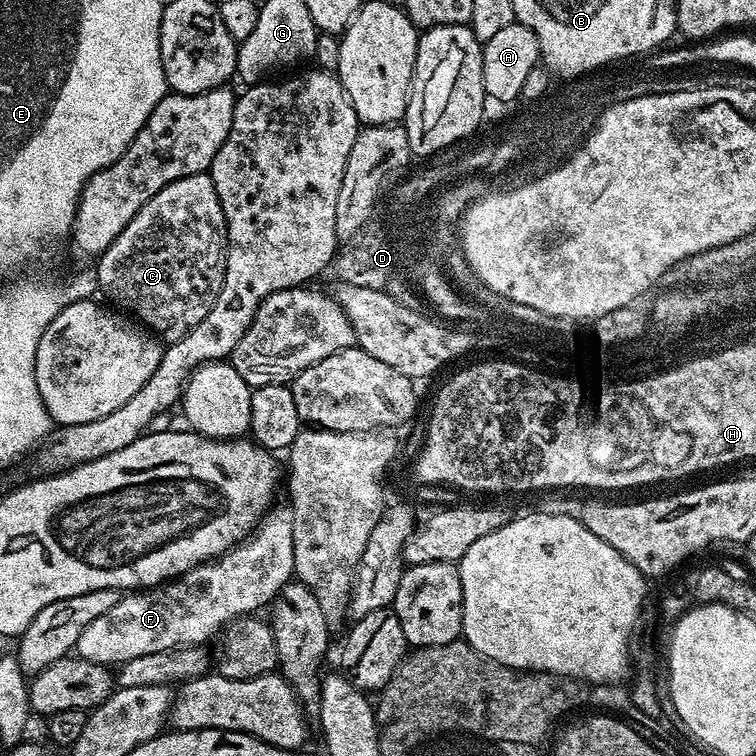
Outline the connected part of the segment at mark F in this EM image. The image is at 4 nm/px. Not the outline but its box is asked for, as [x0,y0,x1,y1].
[75,506,294,666]

